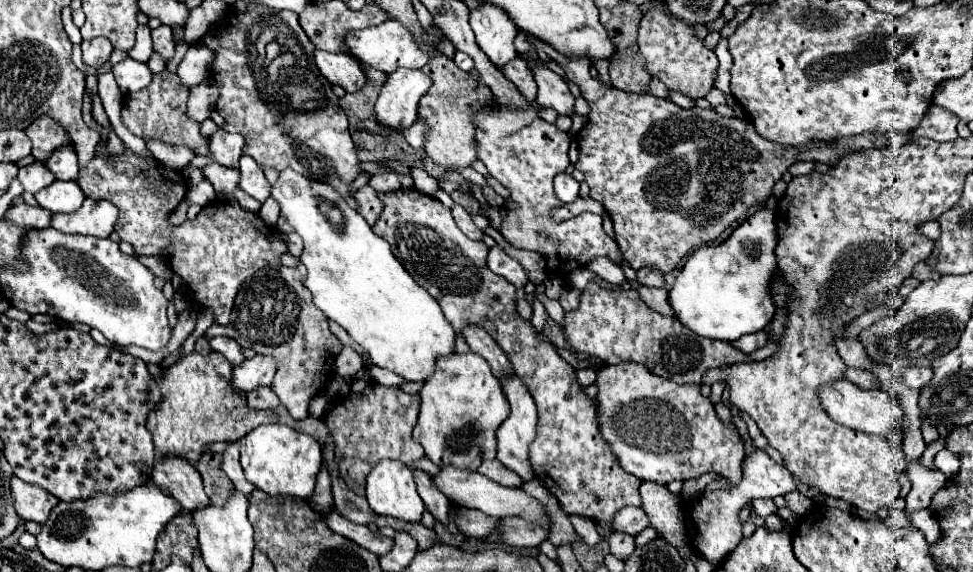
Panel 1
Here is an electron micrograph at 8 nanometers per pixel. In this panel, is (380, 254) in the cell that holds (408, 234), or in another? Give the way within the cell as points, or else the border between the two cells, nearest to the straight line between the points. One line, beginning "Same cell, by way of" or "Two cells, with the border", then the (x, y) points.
Two cells, with the border (372, 226), (374, 233), (388, 241), (396, 259), (402, 263), (404, 269), (414, 278), (414, 281), (425, 290)

